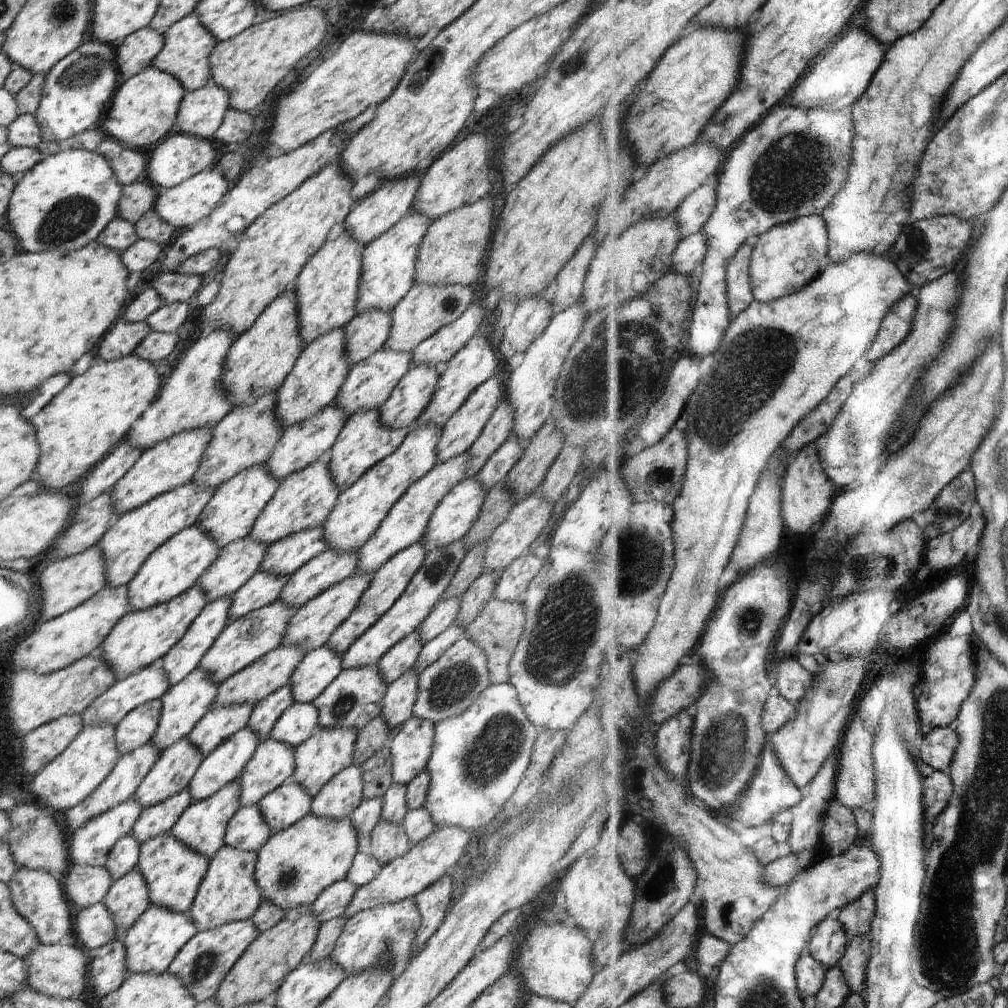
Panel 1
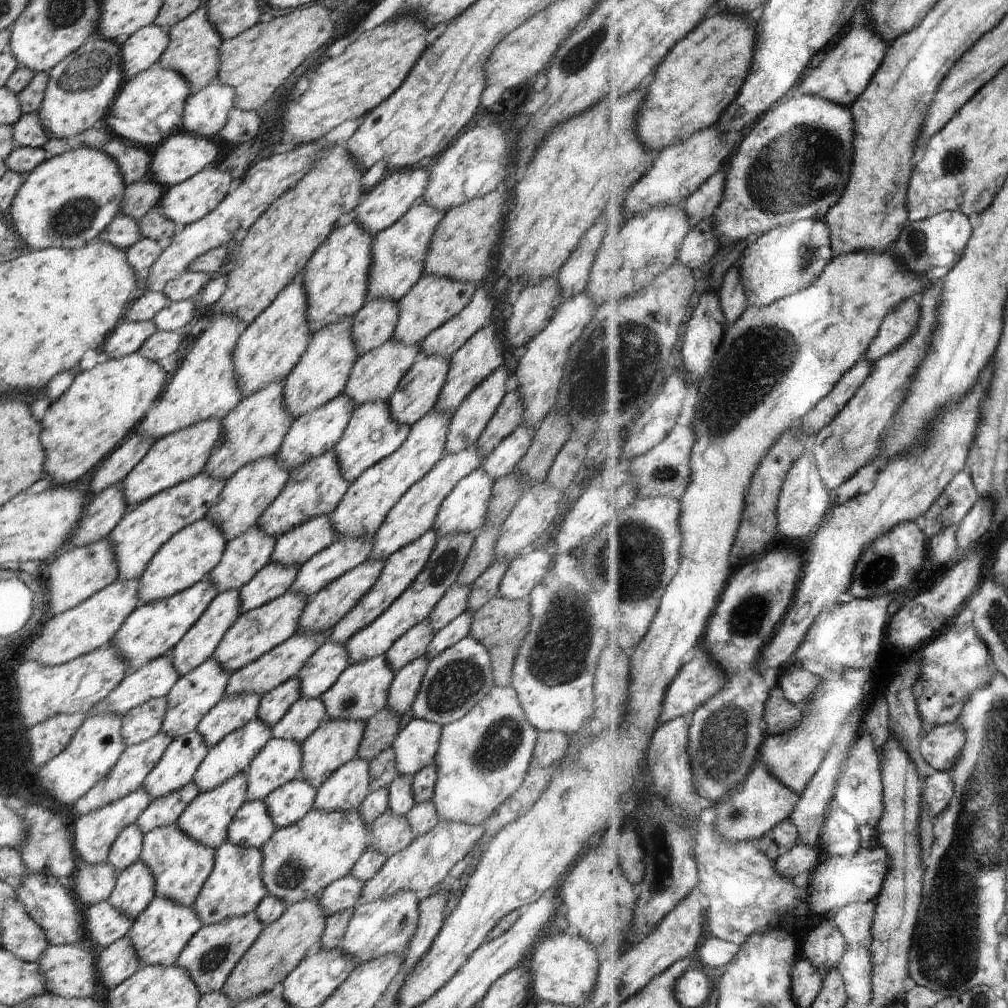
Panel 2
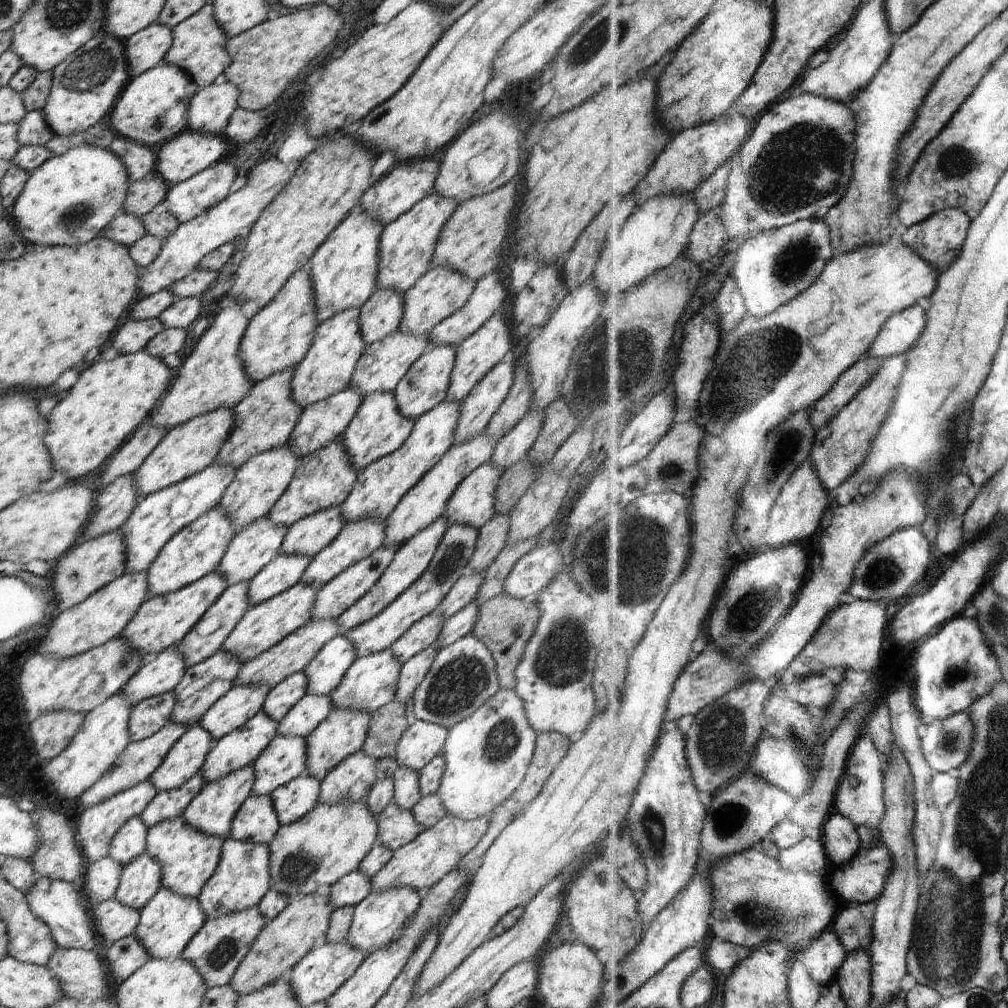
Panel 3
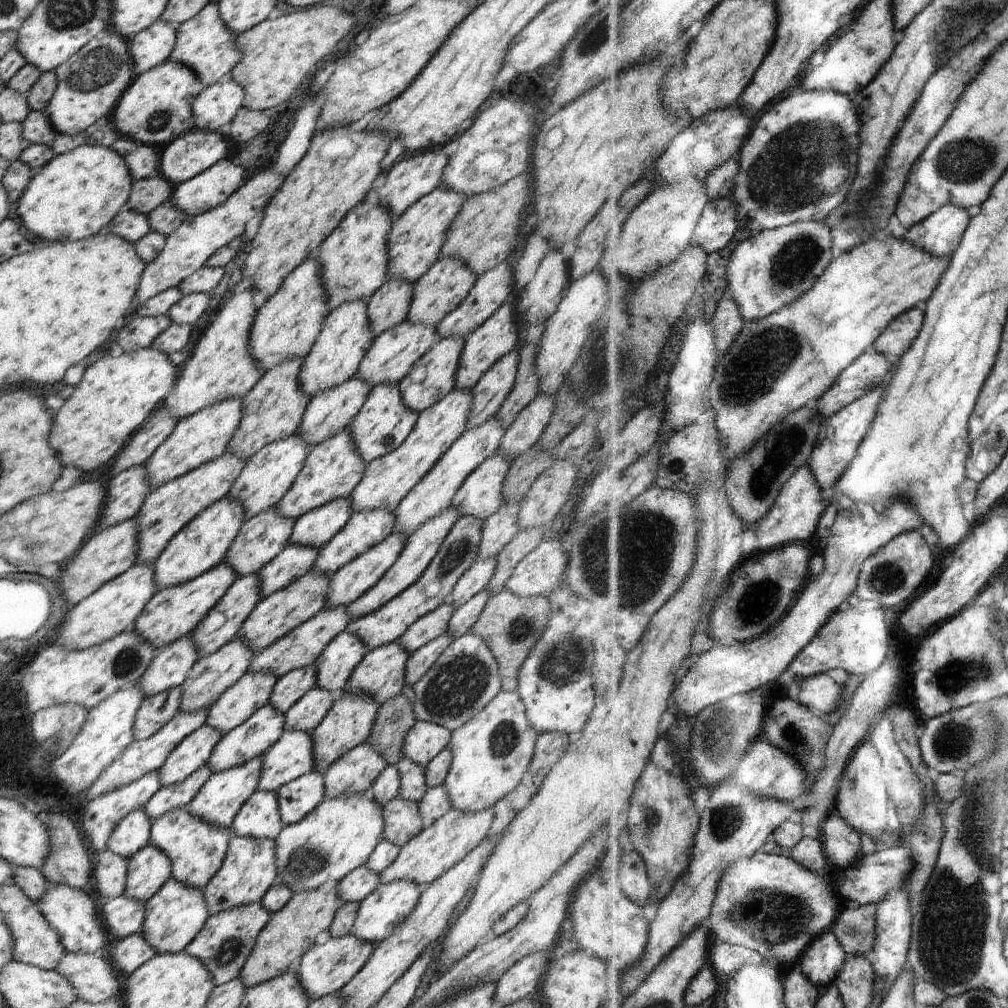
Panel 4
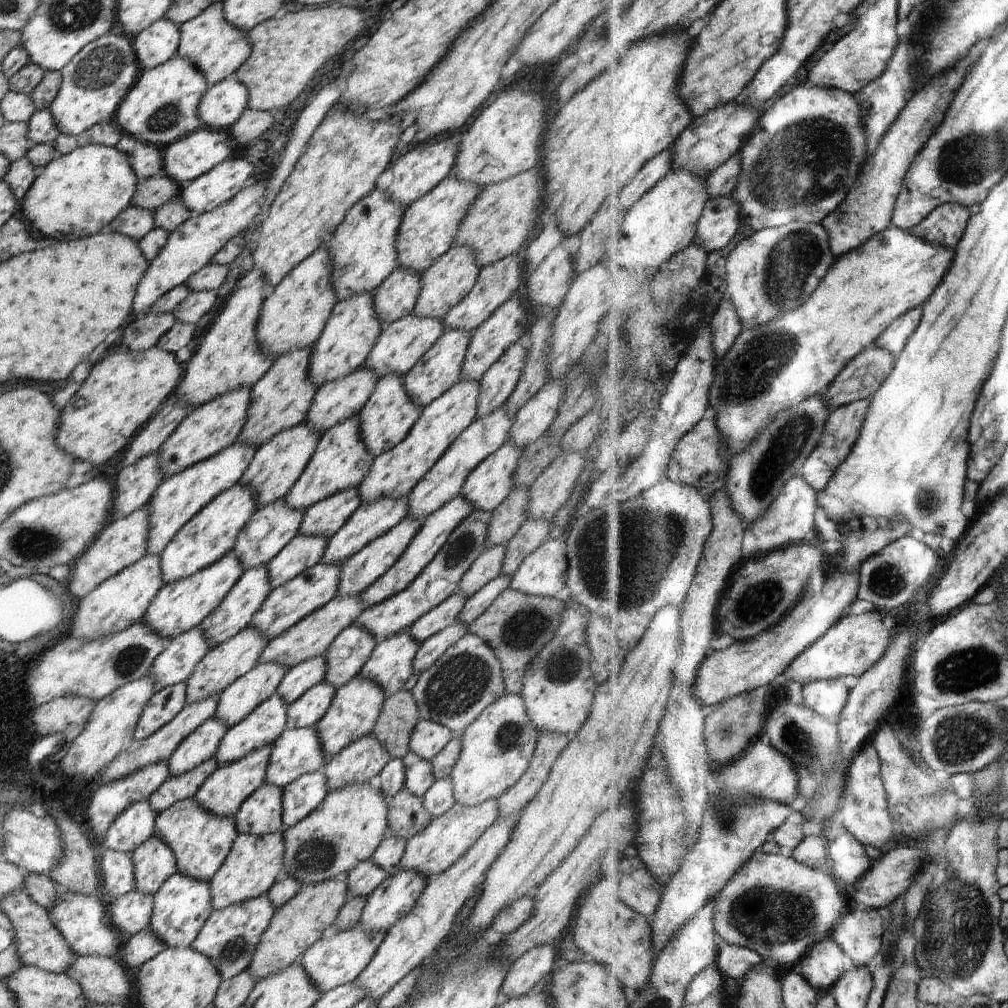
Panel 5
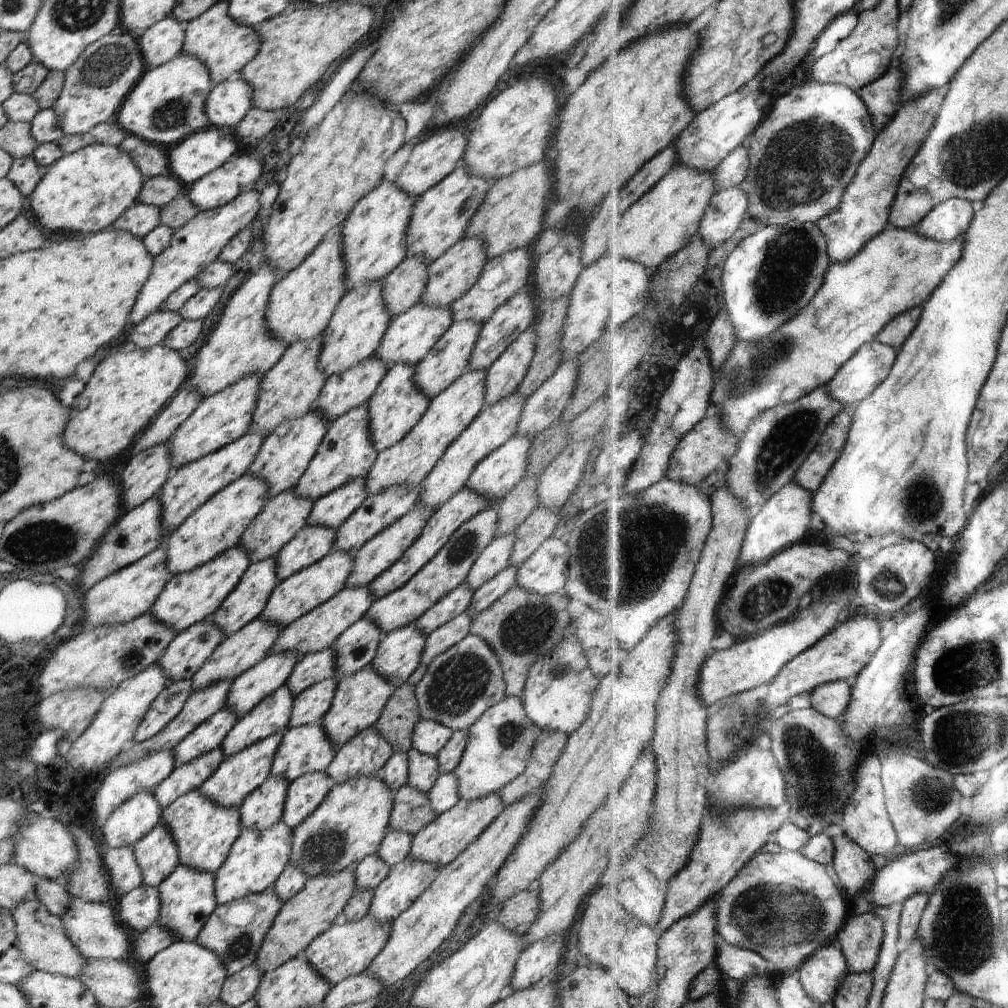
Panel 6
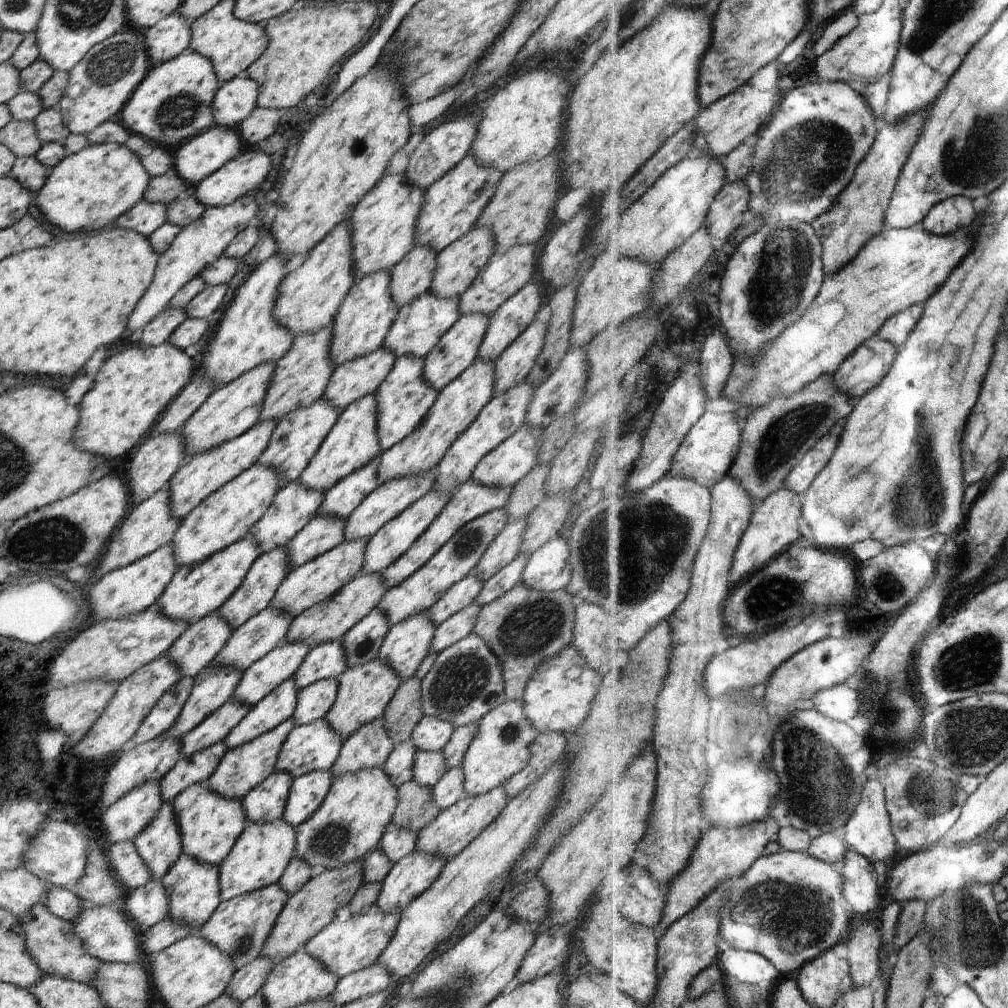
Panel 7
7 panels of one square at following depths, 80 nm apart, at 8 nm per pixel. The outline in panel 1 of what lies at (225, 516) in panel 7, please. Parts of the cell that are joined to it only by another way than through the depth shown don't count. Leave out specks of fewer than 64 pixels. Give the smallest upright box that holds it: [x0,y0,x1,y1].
[127,527,219,612]

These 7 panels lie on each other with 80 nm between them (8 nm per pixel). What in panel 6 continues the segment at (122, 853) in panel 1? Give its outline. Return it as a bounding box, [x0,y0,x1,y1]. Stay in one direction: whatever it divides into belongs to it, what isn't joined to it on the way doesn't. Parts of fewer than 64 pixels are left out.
[103,792,161,848]

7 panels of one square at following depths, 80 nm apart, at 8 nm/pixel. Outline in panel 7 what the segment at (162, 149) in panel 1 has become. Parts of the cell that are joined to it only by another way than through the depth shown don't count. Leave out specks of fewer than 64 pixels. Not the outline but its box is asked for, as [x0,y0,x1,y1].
[173,124,242,188]

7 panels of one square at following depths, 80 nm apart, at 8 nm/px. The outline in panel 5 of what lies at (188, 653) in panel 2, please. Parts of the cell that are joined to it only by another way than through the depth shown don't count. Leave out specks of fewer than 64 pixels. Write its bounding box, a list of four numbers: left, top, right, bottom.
[198,565,271,646]

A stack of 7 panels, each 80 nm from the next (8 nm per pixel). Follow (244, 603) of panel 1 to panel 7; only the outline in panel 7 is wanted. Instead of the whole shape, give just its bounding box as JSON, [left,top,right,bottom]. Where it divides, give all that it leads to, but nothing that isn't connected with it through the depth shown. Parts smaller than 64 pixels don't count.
[284,516,345,571]

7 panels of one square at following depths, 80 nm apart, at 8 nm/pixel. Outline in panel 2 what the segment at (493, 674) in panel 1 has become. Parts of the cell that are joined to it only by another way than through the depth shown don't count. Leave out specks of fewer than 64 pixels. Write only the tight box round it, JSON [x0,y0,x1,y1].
[469,596,531,686]

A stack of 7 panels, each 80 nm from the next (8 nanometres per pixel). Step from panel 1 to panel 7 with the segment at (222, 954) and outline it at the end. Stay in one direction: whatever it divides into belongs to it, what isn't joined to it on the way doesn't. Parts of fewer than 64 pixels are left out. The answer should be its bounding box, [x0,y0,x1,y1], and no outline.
[197,883,289,970]

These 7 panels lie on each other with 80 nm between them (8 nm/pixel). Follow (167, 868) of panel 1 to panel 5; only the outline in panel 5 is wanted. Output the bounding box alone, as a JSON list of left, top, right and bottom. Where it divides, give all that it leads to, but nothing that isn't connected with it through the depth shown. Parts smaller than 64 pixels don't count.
[155,798,237,883]

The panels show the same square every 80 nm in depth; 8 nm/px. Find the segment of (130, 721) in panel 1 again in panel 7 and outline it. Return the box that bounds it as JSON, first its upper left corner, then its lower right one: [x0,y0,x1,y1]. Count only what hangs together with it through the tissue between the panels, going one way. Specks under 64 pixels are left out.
[131,677,194,745]

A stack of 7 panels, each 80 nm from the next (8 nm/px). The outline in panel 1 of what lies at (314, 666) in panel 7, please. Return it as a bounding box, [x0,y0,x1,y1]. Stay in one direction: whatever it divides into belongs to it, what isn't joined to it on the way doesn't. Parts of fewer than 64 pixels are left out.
[246,684,292,743]

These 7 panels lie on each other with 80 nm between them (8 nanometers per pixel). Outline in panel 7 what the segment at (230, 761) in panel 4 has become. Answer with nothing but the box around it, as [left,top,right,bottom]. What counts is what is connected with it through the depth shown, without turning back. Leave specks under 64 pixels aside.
[224,677,299,750]

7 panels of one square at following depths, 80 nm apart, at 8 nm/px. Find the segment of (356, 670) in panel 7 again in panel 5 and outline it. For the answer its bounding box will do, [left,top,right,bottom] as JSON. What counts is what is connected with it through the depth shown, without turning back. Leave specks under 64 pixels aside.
[314,676,386,763]

